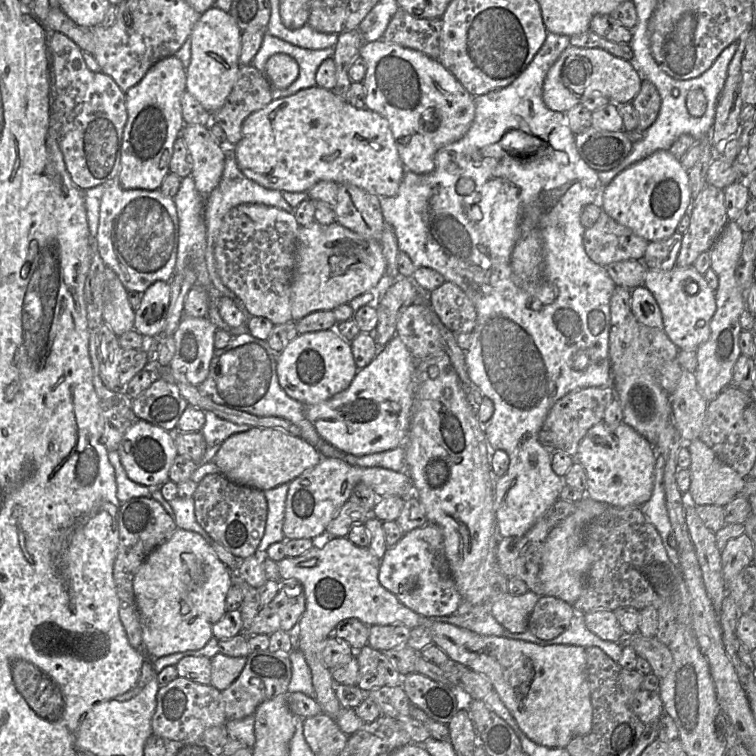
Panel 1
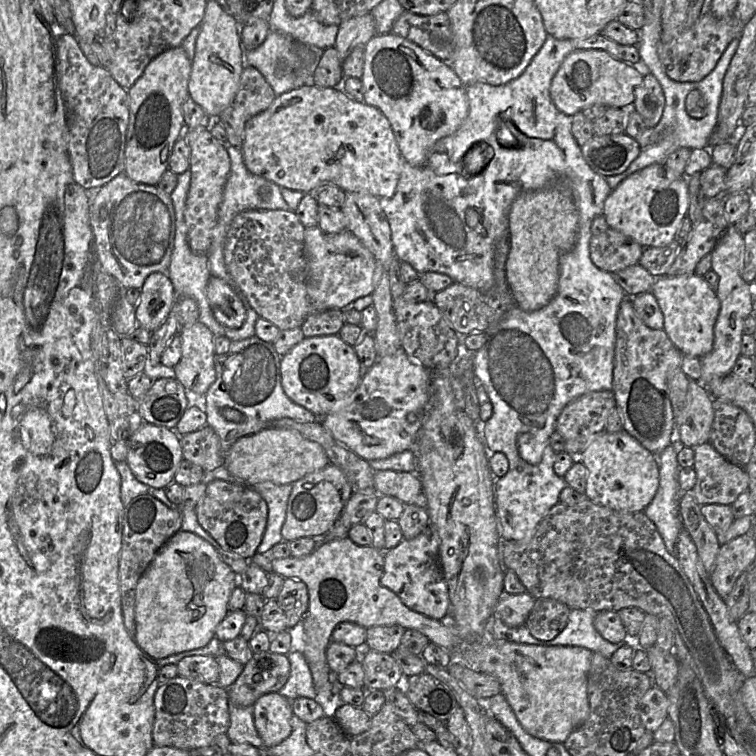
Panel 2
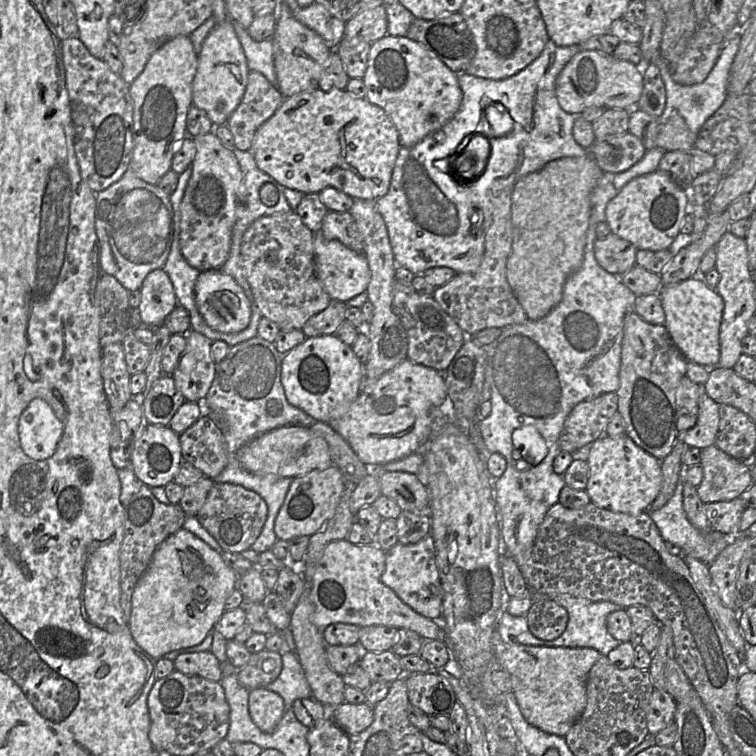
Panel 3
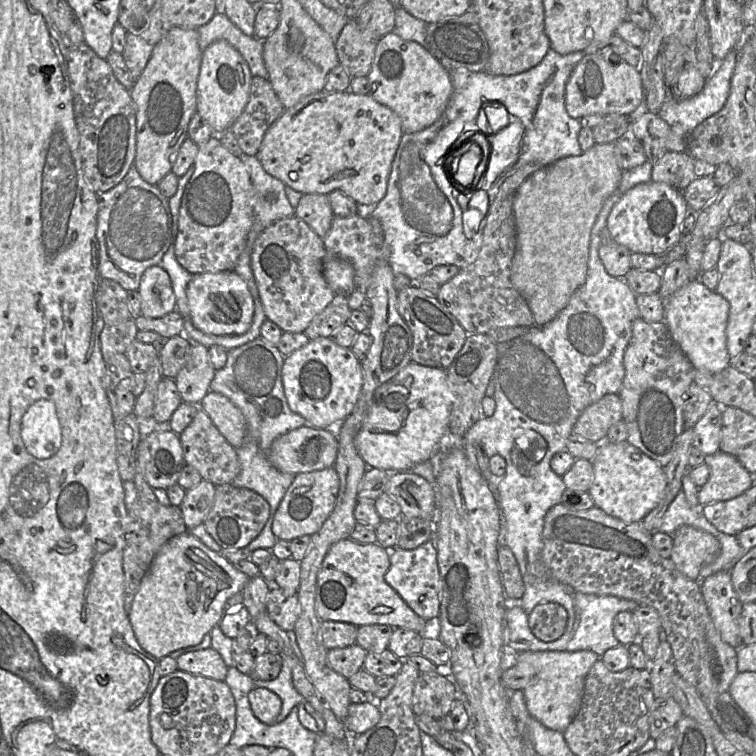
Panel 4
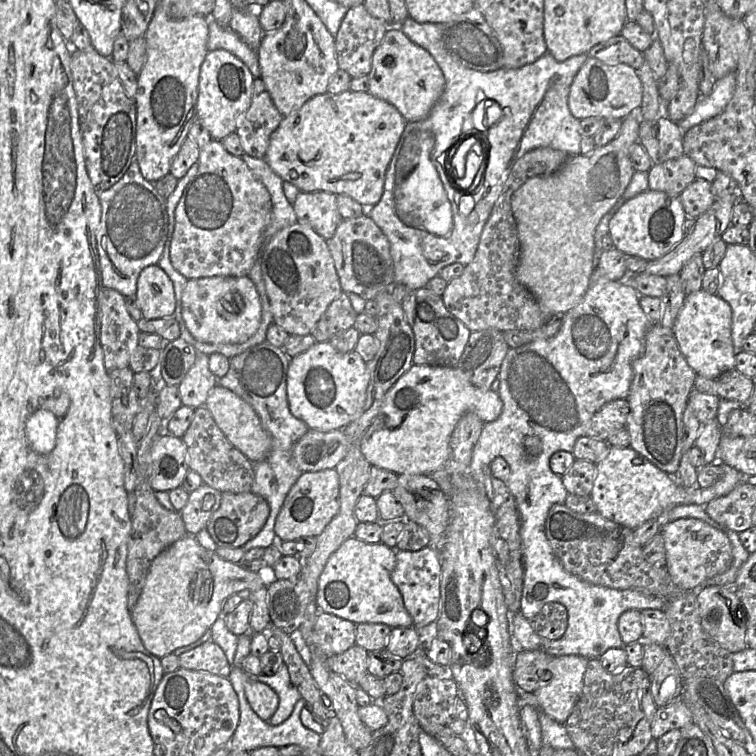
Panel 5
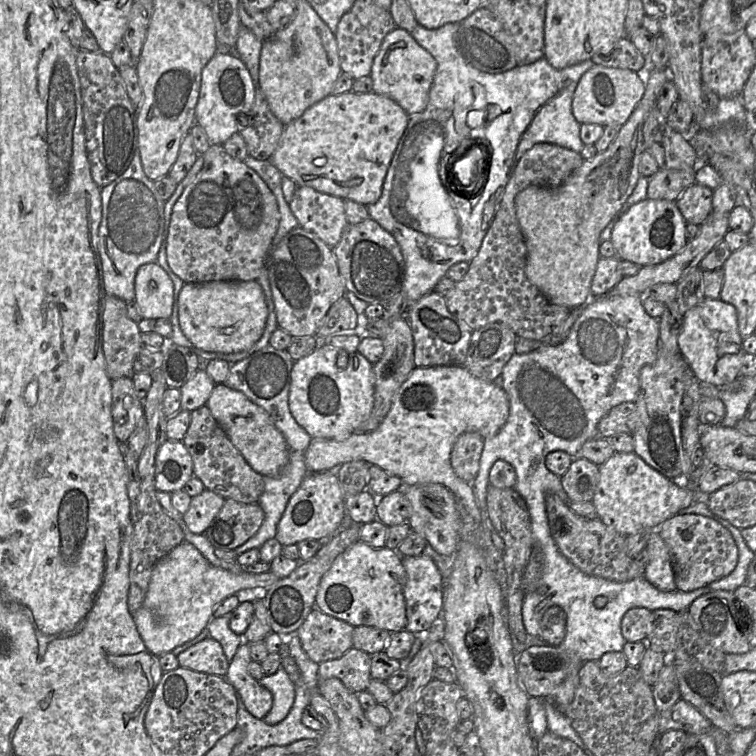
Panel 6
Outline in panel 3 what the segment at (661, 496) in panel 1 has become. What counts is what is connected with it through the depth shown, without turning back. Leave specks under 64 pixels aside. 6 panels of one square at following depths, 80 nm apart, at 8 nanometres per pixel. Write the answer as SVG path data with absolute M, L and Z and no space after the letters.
M682 469L674 494L670 500L659 510L646 512L649 513L650 518L655 523L665 542L678 546L682 551L682 555L693 556L709 566L715 561L720 552L730 543L732 537L721 534L713 530L713 528L710 532L703 533L689 522L683 509L684 483L684 469Z

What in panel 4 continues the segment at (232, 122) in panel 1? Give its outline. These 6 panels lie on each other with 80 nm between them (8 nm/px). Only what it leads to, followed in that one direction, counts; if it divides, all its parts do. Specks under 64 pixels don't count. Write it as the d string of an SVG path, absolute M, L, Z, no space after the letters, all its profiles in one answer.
M254 76L248 102L231 126L242 152L249 156L257 155L265 133L284 111L285 107L269 80Z

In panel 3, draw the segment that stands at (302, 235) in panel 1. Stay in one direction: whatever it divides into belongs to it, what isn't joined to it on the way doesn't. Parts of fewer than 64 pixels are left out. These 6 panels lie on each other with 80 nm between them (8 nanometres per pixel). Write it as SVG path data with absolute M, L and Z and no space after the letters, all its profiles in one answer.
M321 232L314 233L314 249L316 274L331 299L347 302L367 290L371 272L365 254L348 248L338 240L327 240Z

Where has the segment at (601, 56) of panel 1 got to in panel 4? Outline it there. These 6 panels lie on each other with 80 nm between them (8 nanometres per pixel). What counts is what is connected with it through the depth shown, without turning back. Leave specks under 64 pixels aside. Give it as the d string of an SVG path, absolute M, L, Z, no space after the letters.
M587 54L576 65L566 85L565 106L568 114L581 119L592 114L633 116L644 105L645 91L640 72L626 62L610 64L601 57Z

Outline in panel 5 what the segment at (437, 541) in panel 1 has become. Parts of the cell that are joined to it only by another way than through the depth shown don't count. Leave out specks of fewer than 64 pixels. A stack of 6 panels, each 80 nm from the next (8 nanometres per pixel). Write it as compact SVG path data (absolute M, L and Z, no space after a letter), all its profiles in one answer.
M429 545L418 551L396 551L396 566L391 574L391 580L400 591L415 628L423 628L438 619L441 585L441 562L438 551Z

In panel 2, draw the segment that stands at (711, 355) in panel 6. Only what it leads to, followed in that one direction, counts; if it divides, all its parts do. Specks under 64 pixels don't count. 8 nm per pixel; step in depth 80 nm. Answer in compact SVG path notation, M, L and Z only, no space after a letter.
M696 273L657 277L651 291L664 316L664 331L684 355L703 357L714 343L714 326L720 311L720 300L703 276Z

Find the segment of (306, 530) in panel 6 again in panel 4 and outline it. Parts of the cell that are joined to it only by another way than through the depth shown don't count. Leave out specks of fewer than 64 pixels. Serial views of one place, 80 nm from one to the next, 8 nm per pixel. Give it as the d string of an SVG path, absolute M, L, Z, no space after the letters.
M333 467L296 474L275 513L272 531L278 540L292 541L317 533L333 512L340 489L340 479Z

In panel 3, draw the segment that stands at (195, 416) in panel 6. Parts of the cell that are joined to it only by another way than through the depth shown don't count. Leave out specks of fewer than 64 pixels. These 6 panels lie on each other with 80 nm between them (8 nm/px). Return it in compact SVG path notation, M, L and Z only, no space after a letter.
M207 415L202 416L179 435L182 461L187 461L200 470L204 477L214 479L228 464L227 444L221 430Z

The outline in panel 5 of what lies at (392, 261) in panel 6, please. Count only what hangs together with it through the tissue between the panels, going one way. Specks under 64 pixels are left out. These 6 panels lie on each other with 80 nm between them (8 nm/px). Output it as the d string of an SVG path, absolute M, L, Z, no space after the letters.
M369 215L343 219L327 244L344 292L356 293L365 300L374 300L382 292L392 294L396 282L390 243Z

